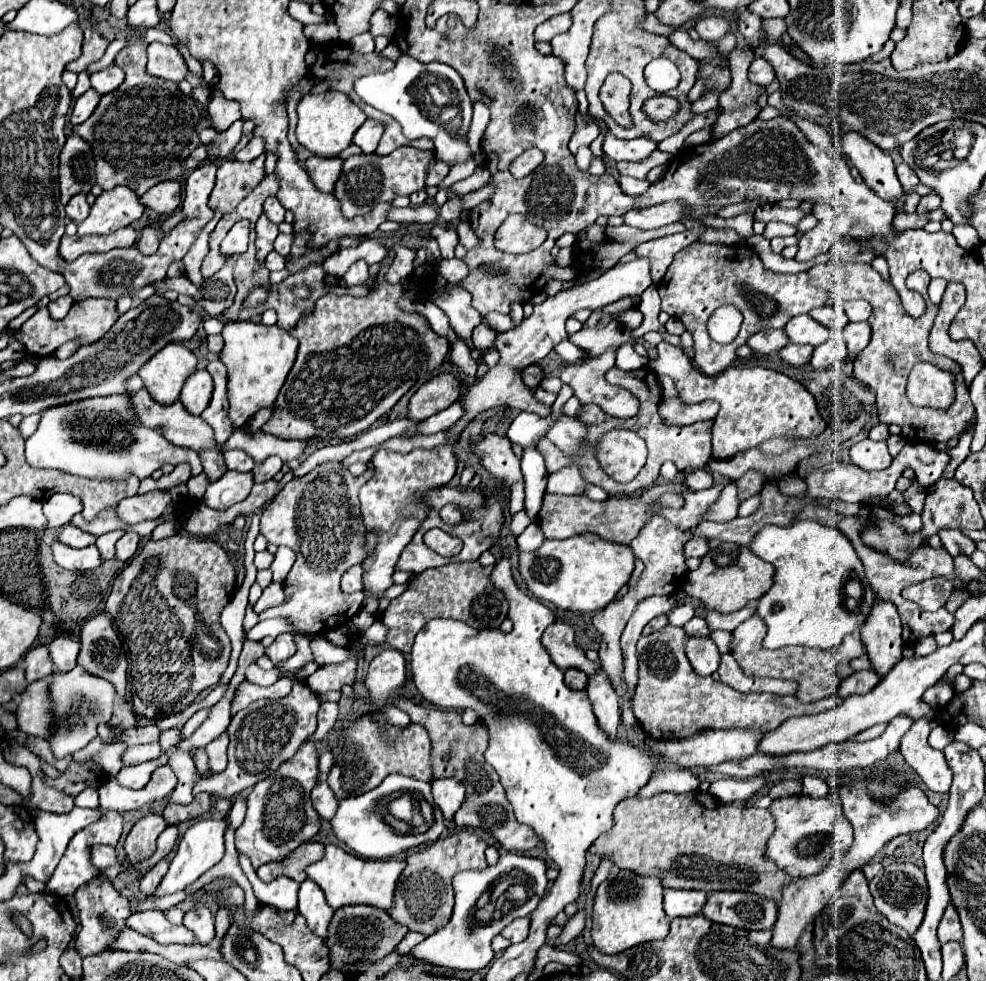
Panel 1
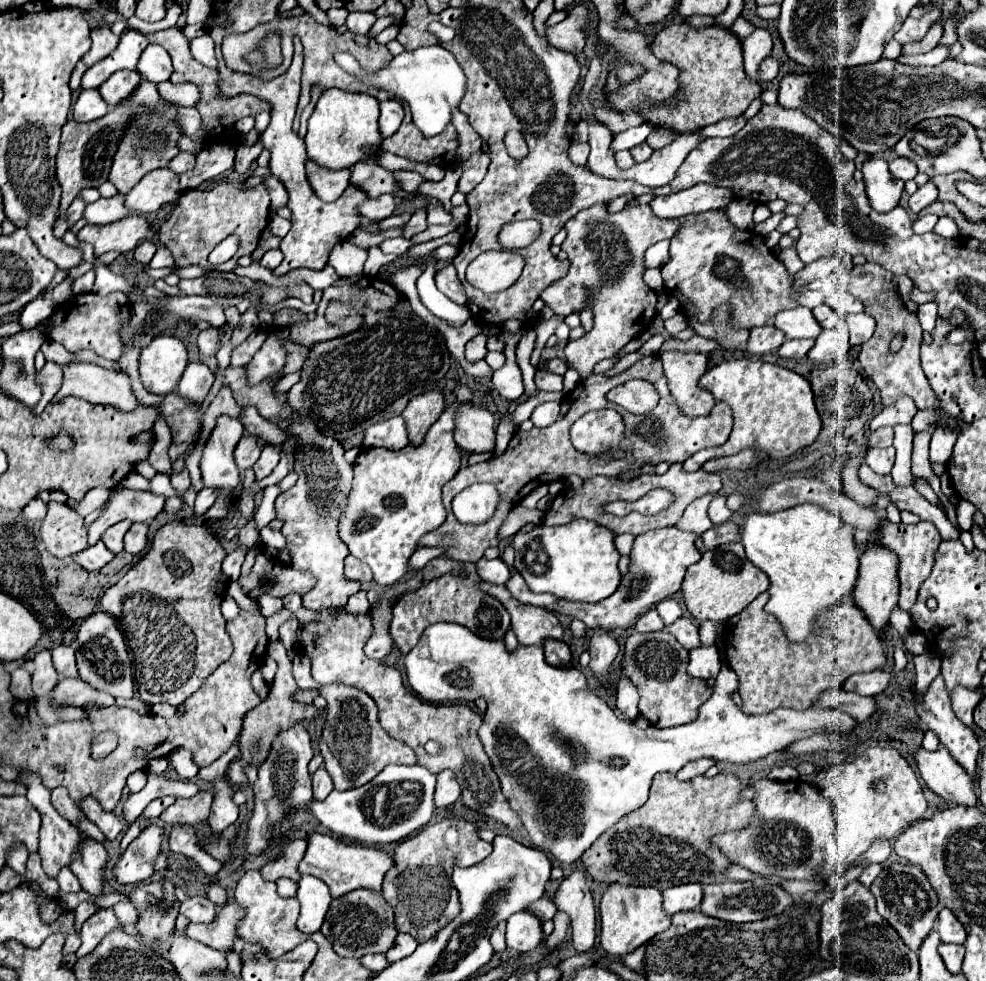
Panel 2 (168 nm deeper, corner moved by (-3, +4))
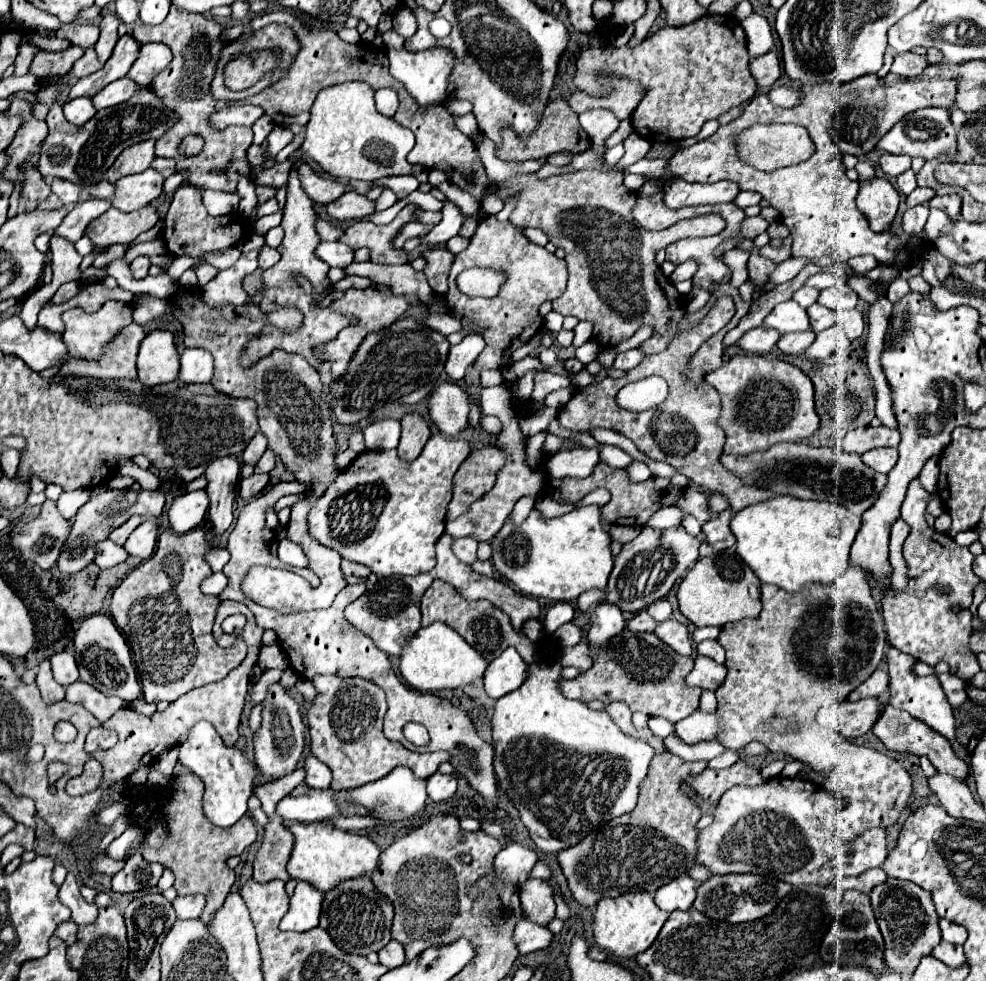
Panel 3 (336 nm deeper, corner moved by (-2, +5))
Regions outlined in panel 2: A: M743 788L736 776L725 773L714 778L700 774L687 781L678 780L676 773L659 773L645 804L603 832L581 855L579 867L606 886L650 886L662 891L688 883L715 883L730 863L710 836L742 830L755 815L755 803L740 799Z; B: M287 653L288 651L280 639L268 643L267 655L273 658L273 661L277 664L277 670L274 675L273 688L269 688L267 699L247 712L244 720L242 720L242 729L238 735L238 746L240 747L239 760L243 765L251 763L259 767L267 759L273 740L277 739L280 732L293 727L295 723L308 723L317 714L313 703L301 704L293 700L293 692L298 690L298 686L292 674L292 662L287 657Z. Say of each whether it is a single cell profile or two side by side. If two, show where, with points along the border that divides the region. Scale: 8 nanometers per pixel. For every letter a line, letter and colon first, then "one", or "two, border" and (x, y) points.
A: one
B: one

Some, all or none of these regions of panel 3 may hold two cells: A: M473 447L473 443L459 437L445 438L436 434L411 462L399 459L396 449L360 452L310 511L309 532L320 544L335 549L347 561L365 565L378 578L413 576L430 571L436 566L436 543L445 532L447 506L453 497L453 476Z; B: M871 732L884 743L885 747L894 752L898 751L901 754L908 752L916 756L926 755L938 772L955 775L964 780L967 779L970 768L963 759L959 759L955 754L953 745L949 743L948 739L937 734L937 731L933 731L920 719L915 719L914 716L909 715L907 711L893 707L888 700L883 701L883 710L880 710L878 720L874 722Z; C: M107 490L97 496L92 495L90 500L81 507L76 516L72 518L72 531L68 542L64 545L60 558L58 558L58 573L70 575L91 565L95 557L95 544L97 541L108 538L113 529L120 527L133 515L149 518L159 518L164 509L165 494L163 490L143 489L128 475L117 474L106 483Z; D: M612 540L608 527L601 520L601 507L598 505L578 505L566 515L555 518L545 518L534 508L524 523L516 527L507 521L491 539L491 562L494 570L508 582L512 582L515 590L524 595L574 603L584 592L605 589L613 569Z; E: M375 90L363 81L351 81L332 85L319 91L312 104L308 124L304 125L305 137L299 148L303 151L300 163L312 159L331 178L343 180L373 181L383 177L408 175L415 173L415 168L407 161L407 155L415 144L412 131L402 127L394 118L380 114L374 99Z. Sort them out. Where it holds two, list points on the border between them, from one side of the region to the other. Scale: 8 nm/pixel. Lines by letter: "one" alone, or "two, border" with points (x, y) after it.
A: one
B: one
C: two, border (135, 482), (126, 488), (107, 489)
D: one
E: one

